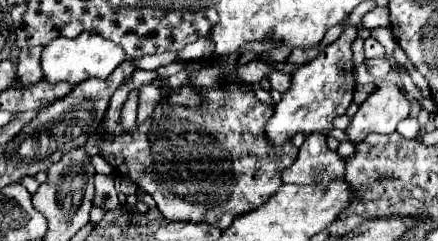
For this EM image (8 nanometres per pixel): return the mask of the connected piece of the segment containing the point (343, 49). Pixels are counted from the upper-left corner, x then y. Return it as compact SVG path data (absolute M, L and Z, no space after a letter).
M346 26L344 34L334 44L330 44L314 60L306 62L302 68L292 72L292 86L286 94L282 94L282 100L274 106L274 114L266 124L266 136L270 146L278 148L298 132L328 134L334 118L346 112L346 108L352 102L352 94L356 86L354 72L352 72L354 62L352 62L352 50L350 50L350 44L354 38L356 38L356 28Z

